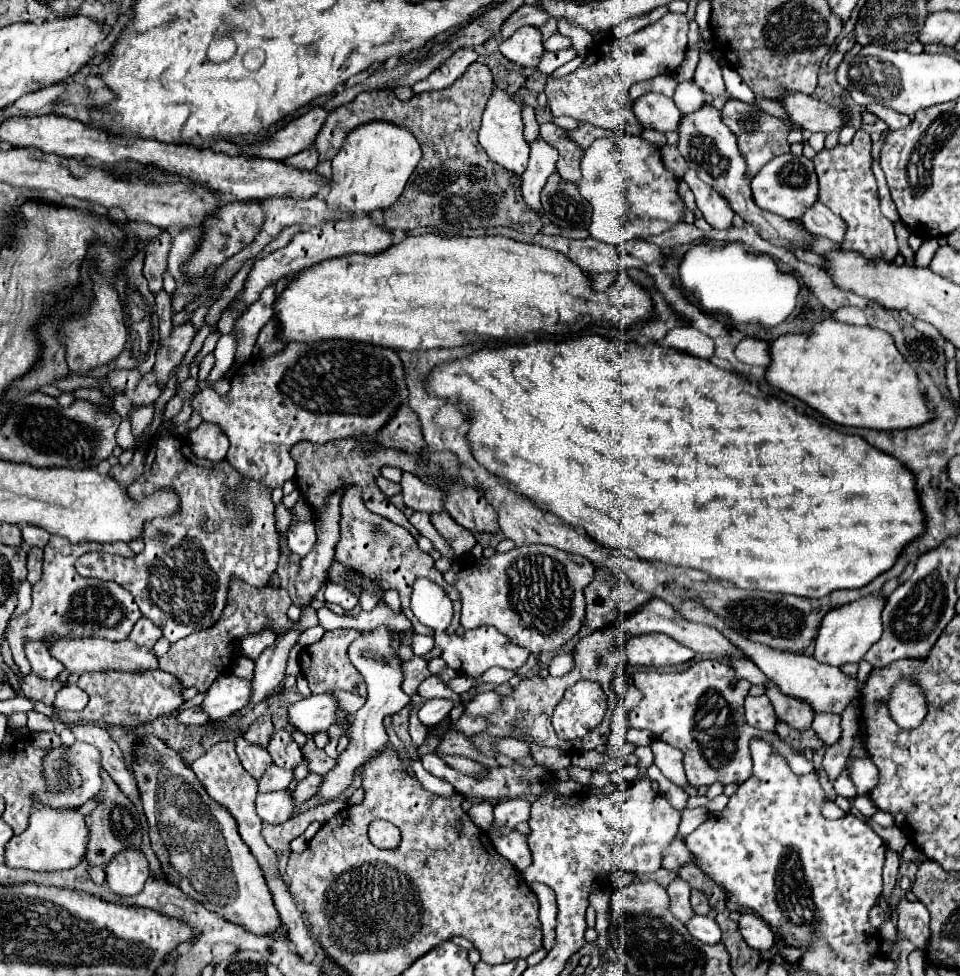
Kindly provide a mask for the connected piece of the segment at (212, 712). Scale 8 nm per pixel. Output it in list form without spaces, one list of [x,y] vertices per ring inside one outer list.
[[[224,674],[208,688],[198,708],[204,714],[208,714],[210,720],[220,720],[244,708],[248,698],[250,698],[250,682],[240,680],[234,674]]]

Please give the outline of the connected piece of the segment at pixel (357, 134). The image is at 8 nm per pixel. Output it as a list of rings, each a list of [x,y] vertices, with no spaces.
[[[386,120],[360,124],[350,136],[346,136],[342,150],[332,160],[332,188],[326,202],[334,210],[352,214],[384,210],[400,198],[410,174],[418,166],[418,160],[422,160],[420,144],[406,128]]]

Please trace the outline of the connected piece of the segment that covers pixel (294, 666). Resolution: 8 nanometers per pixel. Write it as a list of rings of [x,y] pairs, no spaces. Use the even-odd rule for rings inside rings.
[[[299,643],[295,644],[289,654],[286,674],[298,674],[301,672],[300,663],[299,663],[299,655],[302,651],[302,647]]]

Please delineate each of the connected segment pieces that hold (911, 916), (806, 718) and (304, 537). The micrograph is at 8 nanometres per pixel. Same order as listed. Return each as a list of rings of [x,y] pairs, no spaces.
[[[902,896],[896,904],[898,914],[898,934],[906,936],[916,948],[926,950],[928,936],[930,936],[930,914],[926,906],[920,902],[910,902],[906,896]]]
[[[768,680],[766,682],[766,696],[770,698],[774,710],[776,710],[776,716],[784,722],[788,722],[792,728],[796,730],[806,730],[810,728],[812,724],[812,708],[802,702],[802,700],[794,700],[794,696],[786,696],[782,692],[778,692],[778,686]]]
[[[312,520],[310,522],[294,522],[288,528],[286,536],[288,536],[290,552],[304,558],[316,544],[316,524]]]

